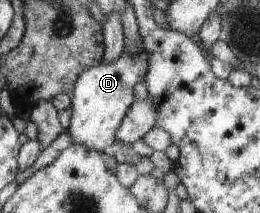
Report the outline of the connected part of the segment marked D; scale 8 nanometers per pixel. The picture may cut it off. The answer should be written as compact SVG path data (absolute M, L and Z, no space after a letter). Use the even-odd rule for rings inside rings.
M141 46L140 49L137 49L136 54L128 55L124 52L120 58L111 63L100 62L80 73L70 94L71 104L69 109L71 119L67 131L70 134L70 138L72 138L72 143L87 146L90 150L95 150L99 153L111 152L116 148L116 131L122 120L124 120L124 115L130 108L130 105L136 100L133 86L142 77L145 78L148 70L147 54Z

